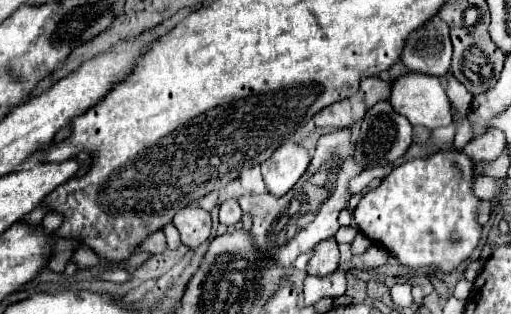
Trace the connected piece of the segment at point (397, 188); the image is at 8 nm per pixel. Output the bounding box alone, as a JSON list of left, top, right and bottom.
[353,150,481,272]

